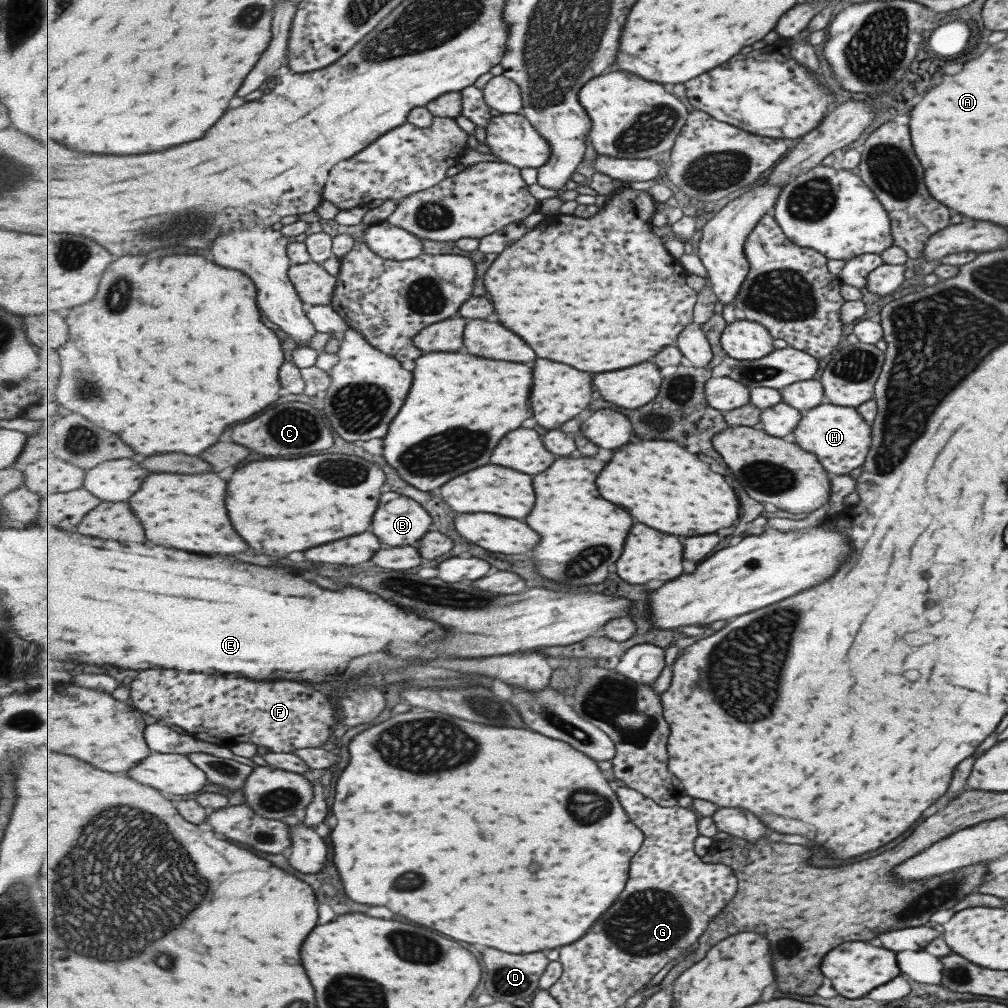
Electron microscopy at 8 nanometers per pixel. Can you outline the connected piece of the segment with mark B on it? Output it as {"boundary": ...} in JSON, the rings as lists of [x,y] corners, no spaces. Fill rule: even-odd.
{"boundary":[[[397,492],[381,498],[373,532],[391,546],[415,546],[433,526],[431,514],[417,500]]]}

